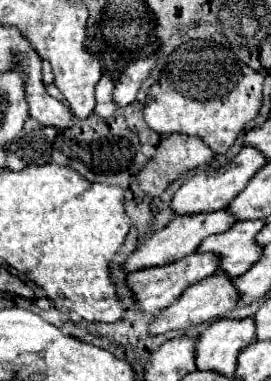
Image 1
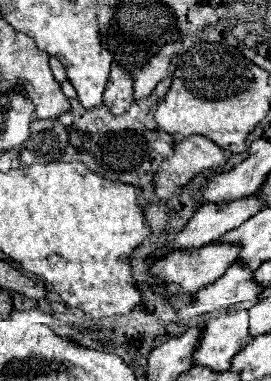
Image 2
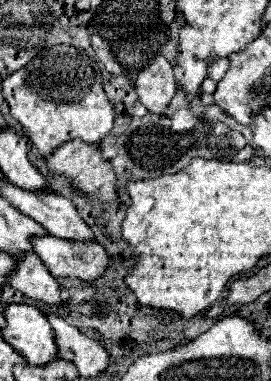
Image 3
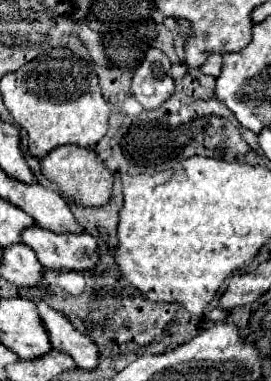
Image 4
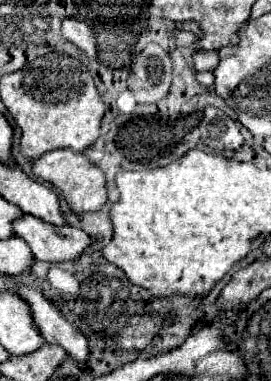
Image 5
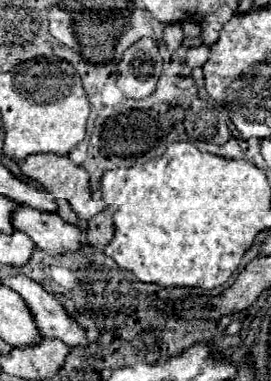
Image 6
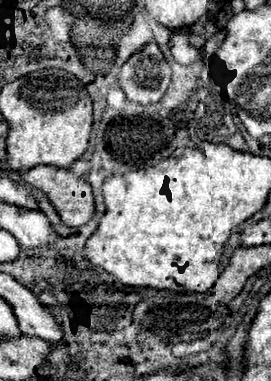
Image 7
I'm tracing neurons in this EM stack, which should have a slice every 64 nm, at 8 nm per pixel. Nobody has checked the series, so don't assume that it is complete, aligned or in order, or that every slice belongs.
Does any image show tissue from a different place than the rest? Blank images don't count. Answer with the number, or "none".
none

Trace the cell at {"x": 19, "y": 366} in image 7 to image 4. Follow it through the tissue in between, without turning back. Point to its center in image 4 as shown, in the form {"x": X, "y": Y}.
{"x": 39, "y": 373}

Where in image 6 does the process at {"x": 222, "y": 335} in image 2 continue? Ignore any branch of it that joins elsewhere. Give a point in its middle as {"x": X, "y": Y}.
{"x": 3, "y": 309}

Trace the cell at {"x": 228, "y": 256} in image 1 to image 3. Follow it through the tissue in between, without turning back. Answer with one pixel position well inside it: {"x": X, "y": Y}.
{"x": 10, "y": 231}

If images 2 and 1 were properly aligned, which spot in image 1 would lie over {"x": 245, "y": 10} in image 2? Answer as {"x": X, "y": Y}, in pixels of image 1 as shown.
{"x": 236, "y": 11}

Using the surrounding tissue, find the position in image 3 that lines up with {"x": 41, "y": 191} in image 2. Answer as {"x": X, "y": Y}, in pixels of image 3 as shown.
{"x": 238, "y": 192}

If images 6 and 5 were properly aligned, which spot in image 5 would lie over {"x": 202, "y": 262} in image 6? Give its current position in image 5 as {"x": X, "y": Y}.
{"x": 193, "y": 261}

